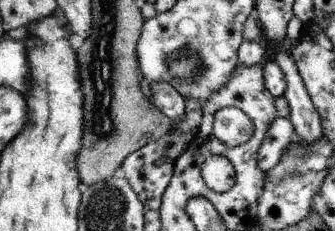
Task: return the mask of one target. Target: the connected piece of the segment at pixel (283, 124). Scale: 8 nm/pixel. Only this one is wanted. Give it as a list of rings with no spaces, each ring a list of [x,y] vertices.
[[[277,117],[258,153],[258,165],[264,172],[272,171],[281,161],[282,151],[295,137],[294,125],[289,118]]]

